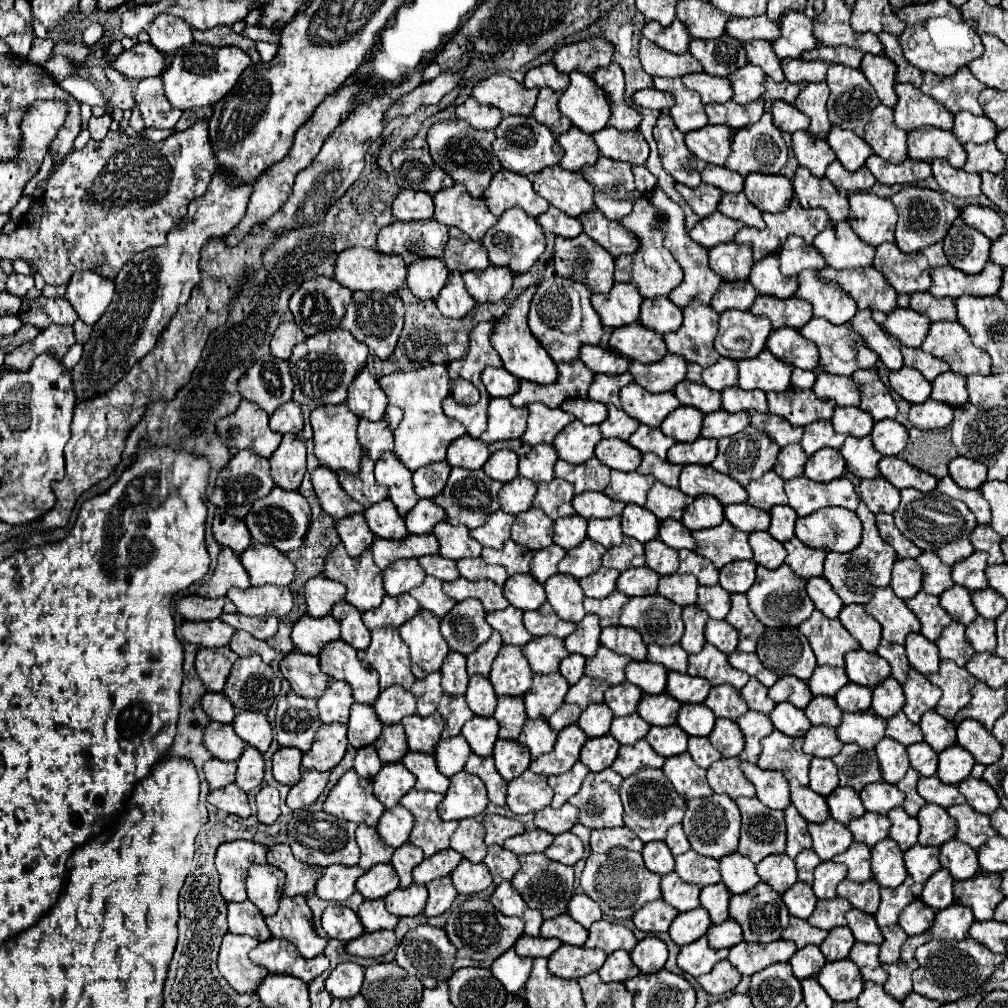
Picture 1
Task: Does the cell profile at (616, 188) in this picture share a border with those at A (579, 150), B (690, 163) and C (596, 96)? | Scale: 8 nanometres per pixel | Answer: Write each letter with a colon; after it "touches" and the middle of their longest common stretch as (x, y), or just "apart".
A: touches (590, 165)
B: apart
C: apart

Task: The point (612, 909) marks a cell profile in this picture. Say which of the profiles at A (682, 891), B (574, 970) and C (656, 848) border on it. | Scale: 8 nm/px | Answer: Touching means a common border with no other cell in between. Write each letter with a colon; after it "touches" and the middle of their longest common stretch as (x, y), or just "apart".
A: touches (660, 888)
B: apart
C: touches (647, 867)

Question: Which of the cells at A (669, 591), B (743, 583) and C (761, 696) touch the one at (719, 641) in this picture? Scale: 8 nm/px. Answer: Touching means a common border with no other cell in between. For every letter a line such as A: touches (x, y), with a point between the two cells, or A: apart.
A: apart
B: apart
C: apart

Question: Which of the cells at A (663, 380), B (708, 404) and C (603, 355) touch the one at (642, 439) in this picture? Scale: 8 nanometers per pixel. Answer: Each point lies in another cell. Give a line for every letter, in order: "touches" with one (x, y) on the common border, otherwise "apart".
A: apart
B: apart
C: apart

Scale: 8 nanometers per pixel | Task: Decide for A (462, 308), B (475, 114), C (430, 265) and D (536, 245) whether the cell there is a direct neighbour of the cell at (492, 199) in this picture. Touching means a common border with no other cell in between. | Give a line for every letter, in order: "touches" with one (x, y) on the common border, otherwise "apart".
A: apart
B: apart
C: apart
D: touches (518, 207)

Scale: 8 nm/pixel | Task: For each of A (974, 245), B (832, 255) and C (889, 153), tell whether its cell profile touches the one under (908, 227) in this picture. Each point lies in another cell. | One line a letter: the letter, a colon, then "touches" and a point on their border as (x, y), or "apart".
A: touches (948, 230)
B: apart
C: apart

